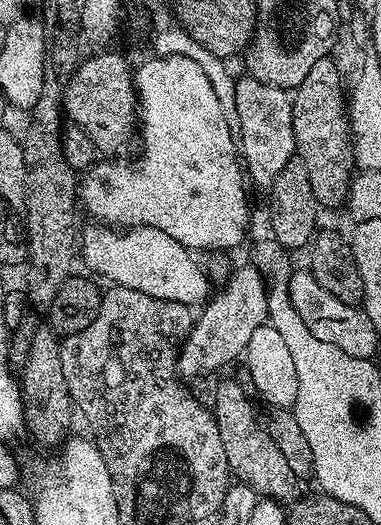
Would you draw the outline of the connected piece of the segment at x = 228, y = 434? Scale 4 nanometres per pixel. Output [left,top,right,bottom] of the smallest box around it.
[212,382,300,504]

